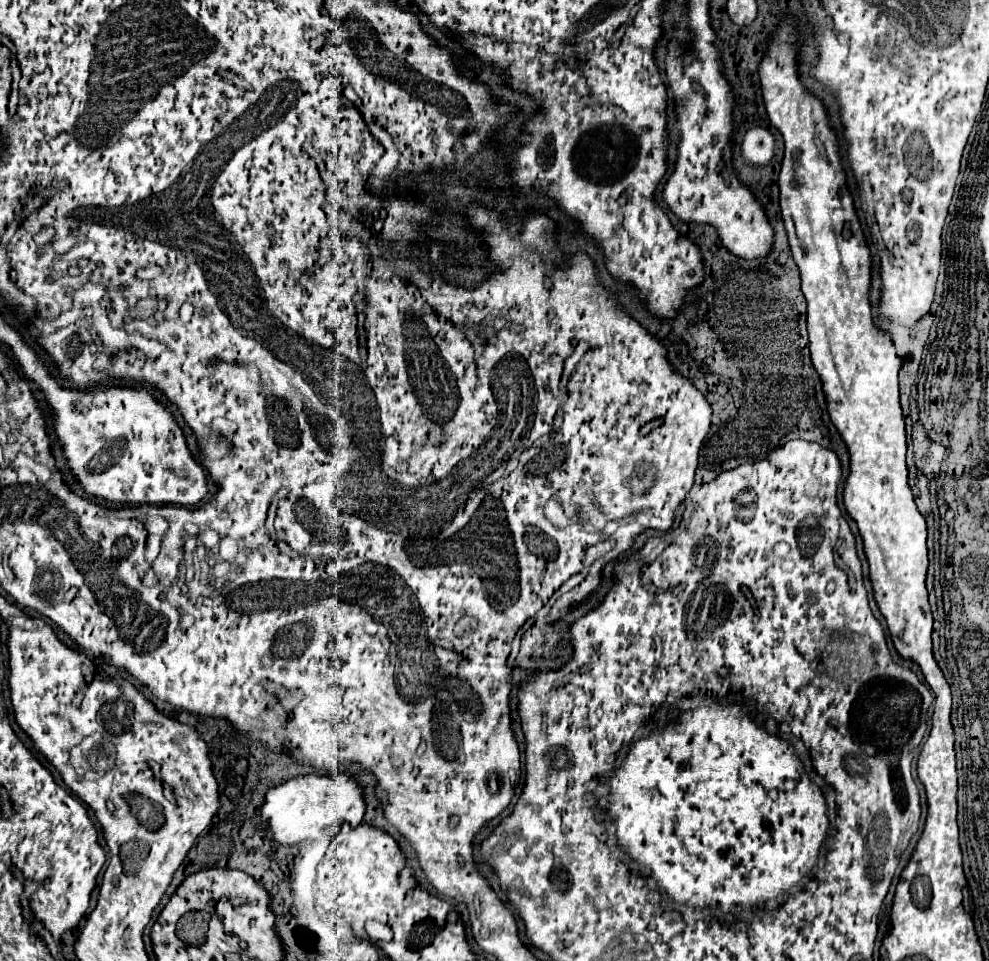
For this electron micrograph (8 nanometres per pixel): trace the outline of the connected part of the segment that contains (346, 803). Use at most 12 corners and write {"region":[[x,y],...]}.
{"region":[[295,776],[267,792],[267,836],[279,844],[333,838],[359,826],[363,788]]}

